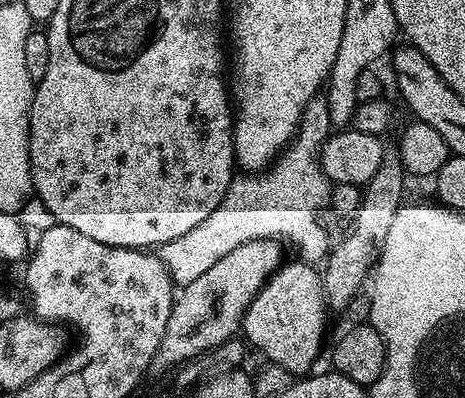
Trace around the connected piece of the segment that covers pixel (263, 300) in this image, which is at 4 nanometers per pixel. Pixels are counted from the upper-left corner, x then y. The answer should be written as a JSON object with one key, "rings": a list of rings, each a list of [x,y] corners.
{"rings":[[[302,259],[294,260],[280,265],[253,298],[243,316],[241,333],[264,353],[262,356],[266,360],[281,363],[281,367],[293,375],[307,375],[312,372],[311,364],[323,349],[329,306],[323,293],[320,270]]]}

